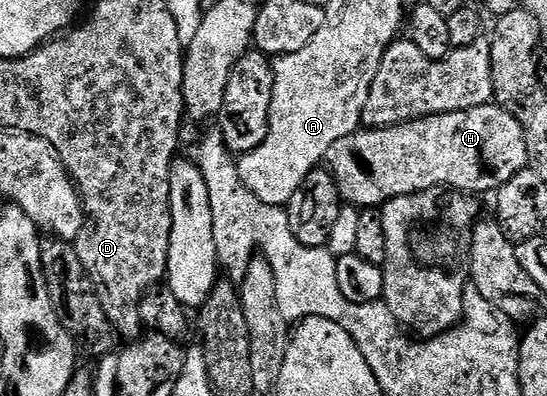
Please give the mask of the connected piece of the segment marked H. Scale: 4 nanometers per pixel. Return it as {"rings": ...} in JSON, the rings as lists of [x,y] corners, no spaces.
{"rings":[[[491,102],[486,105],[475,106],[474,108],[459,110],[458,112],[438,113],[427,118],[415,118],[412,122],[403,122],[397,126],[384,126],[380,130],[373,130],[371,128],[355,130],[350,136],[342,136],[342,140],[337,140],[334,144],[330,144],[326,166],[327,169],[331,170],[332,179],[335,180],[336,186],[340,190],[340,197],[347,205],[349,202],[350,205],[356,206],[355,208],[380,208],[386,202],[393,202],[396,198],[401,198],[407,194],[417,194],[427,189],[443,188],[460,190],[464,193],[471,193],[478,196],[482,192],[489,192],[490,194],[506,184],[508,180],[518,175],[520,171],[529,165],[529,162],[528,142],[522,137],[520,120],[499,104]]]}

